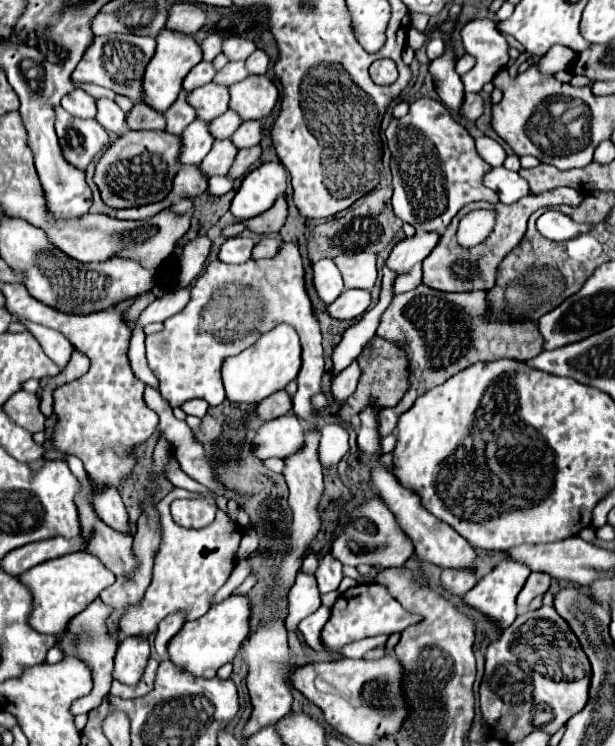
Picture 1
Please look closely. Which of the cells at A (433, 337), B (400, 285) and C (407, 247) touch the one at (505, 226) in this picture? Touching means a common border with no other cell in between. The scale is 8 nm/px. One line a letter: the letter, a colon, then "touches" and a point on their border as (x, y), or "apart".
A: touches (451, 292)
B: touches (422, 272)
C: touches (433, 249)

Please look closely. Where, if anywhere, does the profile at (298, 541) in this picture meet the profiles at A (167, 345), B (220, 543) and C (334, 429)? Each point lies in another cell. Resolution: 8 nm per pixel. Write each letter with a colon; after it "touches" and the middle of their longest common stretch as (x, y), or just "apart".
A: touches (312, 427)
B: apart
C: touches (318, 449)

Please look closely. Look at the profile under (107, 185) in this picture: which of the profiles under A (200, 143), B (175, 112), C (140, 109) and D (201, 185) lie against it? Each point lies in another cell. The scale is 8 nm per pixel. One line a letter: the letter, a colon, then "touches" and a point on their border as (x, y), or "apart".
A: touches (178, 152)
B: touches (171, 134)
C: touches (146, 130)
D: touches (172, 180)

